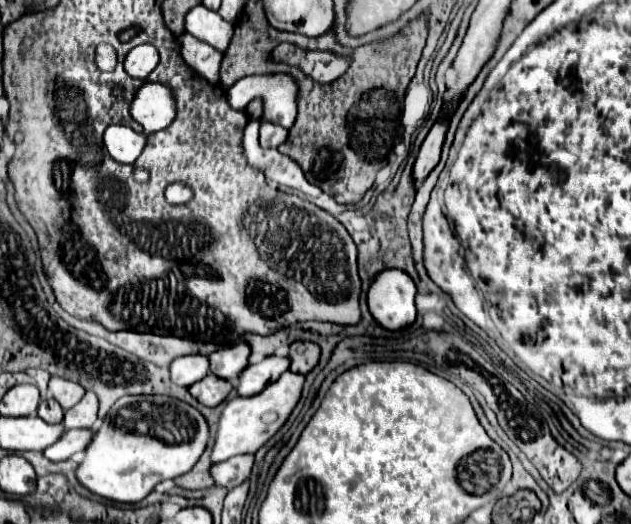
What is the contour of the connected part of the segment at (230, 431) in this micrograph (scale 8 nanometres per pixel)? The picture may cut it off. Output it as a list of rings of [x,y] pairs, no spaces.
[[[284,372],[276,382],[266,386],[264,392],[256,396],[248,396],[248,398],[236,396],[230,402],[226,402],[218,420],[218,432],[216,432],[212,454],[210,454],[212,464],[224,462],[238,454],[254,454],[266,440],[270,440],[274,432],[288,420],[292,408],[300,400],[302,384],[304,384],[302,374]]]

